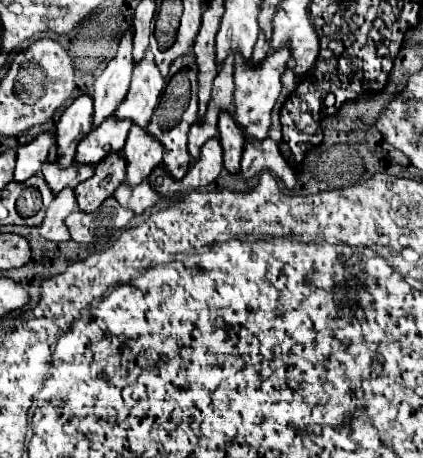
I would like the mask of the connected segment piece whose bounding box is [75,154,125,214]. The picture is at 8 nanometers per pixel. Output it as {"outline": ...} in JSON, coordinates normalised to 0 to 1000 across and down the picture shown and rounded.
{"outline":[[[286,336],[253,341],[239,358],[225,362],[225,380],[201,397],[187,402],[177,415],[177,432],[191,463],[225,463],[243,437],[267,428],[277,406],[296,393],[296,349]]]}

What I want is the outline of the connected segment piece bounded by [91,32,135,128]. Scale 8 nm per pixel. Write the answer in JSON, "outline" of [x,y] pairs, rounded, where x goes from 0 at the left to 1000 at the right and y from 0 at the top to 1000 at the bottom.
{"outline":[[[296,70],[272,127],[253,140],[253,148],[215,192],[220,279],[229,279],[248,258],[258,258],[286,227],[300,205],[314,148],[319,144],[310,127],[310,70]]]}

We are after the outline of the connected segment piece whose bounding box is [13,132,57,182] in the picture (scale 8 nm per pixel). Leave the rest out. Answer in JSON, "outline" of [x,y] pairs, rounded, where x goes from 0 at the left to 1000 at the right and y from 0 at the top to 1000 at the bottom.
{"outline":[[[106,288],[73,306],[59,319],[40,323],[40,362],[35,362],[35,397],[59,397],[64,389],[97,376],[106,354],[135,349],[135,323],[125,314],[125,293]]]}

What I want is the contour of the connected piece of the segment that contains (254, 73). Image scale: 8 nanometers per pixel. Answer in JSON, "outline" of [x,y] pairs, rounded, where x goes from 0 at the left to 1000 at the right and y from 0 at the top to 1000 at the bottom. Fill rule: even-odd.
{"outline":[[[660,105],[626,127],[617,148],[589,148],[589,140],[570,140],[570,122],[556,122],[556,240],[551,262],[570,279],[574,297],[589,306],[626,306],[636,297],[641,275],[641,240],[664,205],[664,162],[678,148],[683,105]]]}

